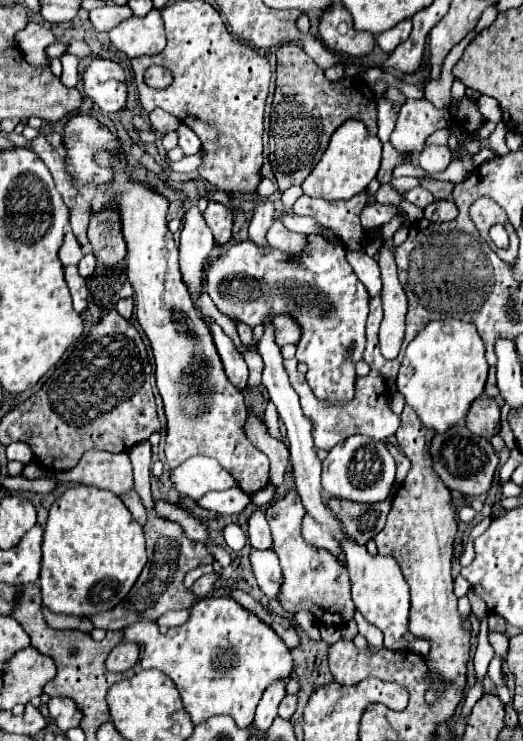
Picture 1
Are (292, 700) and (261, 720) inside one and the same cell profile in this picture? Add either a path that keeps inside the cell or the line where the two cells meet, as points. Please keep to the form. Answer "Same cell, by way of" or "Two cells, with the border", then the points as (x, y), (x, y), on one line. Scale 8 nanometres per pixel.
Two cells, with the border (277, 716), (278, 707), (280, 706), (282, 699), (284, 699), (284, 697), (286, 697), (287, 694)

